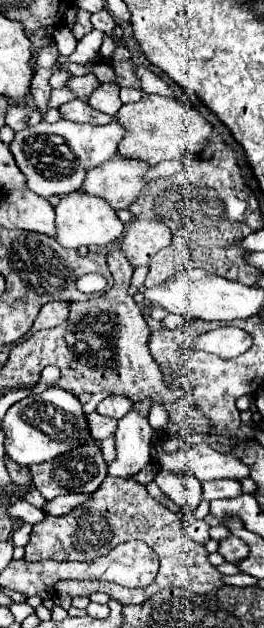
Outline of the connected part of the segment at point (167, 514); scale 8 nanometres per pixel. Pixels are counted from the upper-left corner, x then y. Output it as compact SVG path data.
M108 476L100 488L94 492L92 500L86 502L84 506L78 506L74 512L66 514L66 516L50 516L44 522L36 524L32 528L32 536L30 542L26 546L26 558L30 562L40 562L40 560L58 560L58 562L68 562L68 560L94 560L98 556L108 554L114 546L118 546L120 542L128 542L128 540L142 540L146 542L160 558L160 572L156 576L156 580L146 586L146 588L122 588L116 584L110 584L105 581L80 581L80 580L62 580L56 584L56 590L68 596L90 596L92 592L106 592L112 600L120 602L120 604L142 604L146 602L150 596L154 596L156 592L170 588L170 586L178 586L178 588L186 588L198 596L208 596L212 598L220 588L224 588L226 584L222 582L222 574L208 562L208 552L202 544L196 544L182 528L182 512L172 512L168 508L164 508L156 498L152 498L146 488L142 484L136 484L134 480L126 480L126 478L114 478Z

